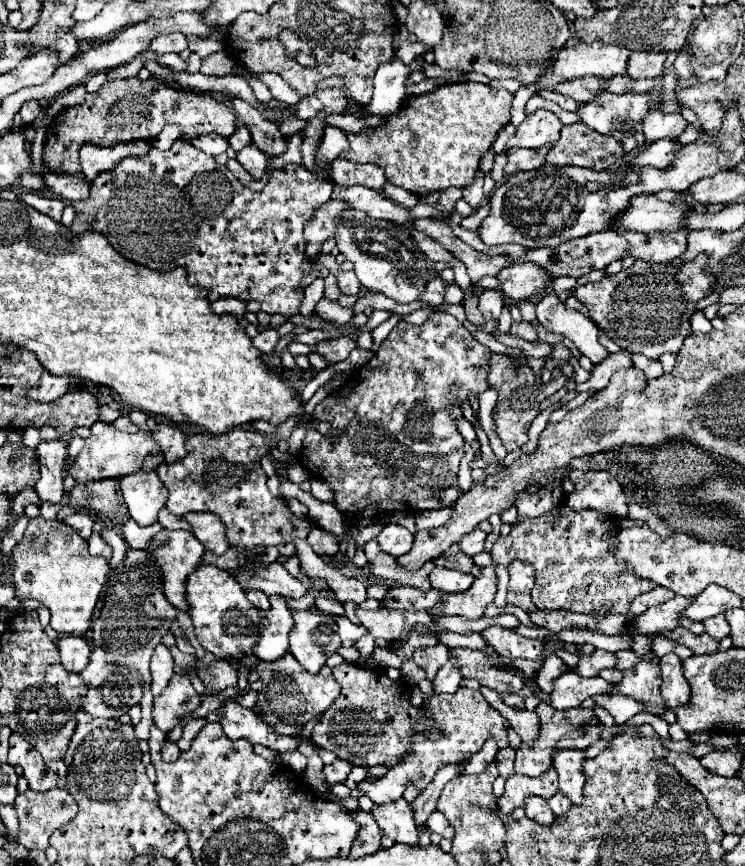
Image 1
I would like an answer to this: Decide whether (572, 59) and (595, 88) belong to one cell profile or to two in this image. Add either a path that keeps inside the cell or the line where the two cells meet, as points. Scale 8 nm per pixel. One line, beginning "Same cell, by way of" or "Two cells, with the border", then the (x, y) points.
Two cells, with the border (552, 89), (552, 87), (556, 83), (577, 79), (578, 77), (596, 76), (599, 78)

